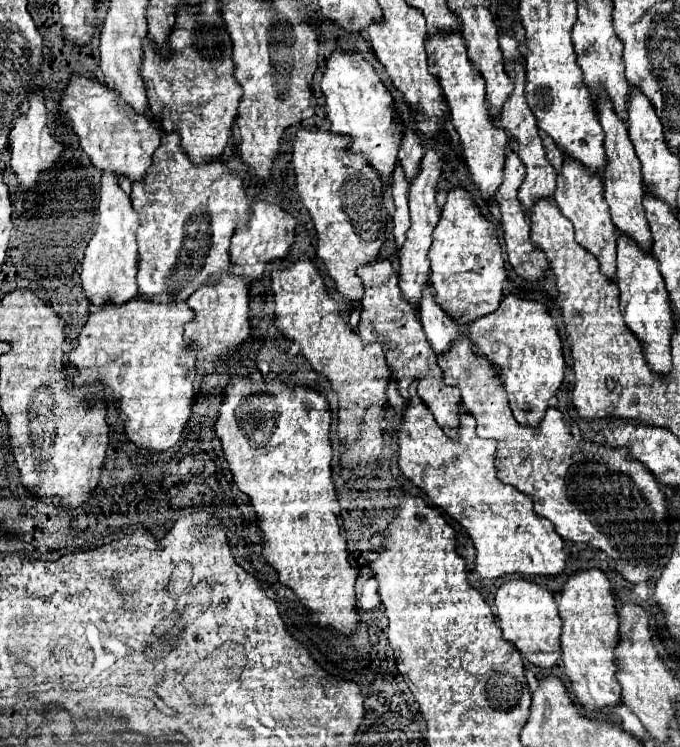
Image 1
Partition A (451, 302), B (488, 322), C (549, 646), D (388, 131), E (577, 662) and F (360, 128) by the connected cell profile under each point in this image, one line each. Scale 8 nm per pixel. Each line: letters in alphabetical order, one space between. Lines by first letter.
A
B
C
D F
E

